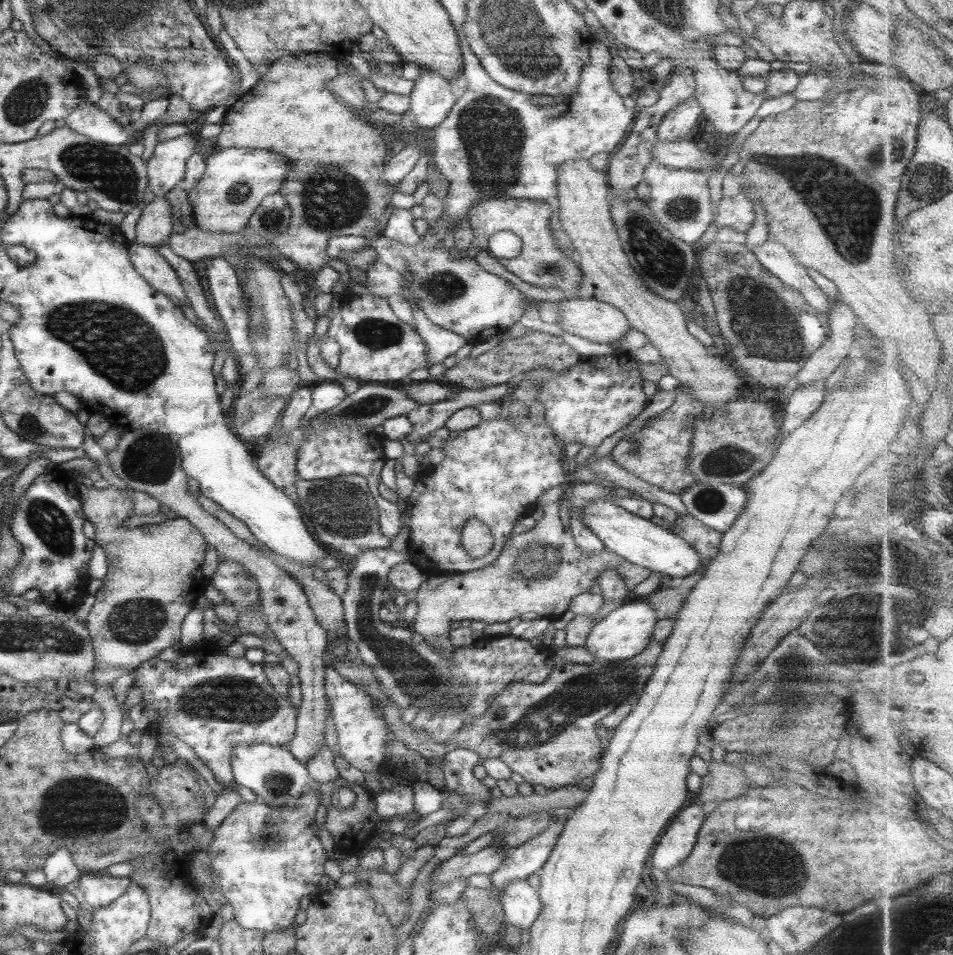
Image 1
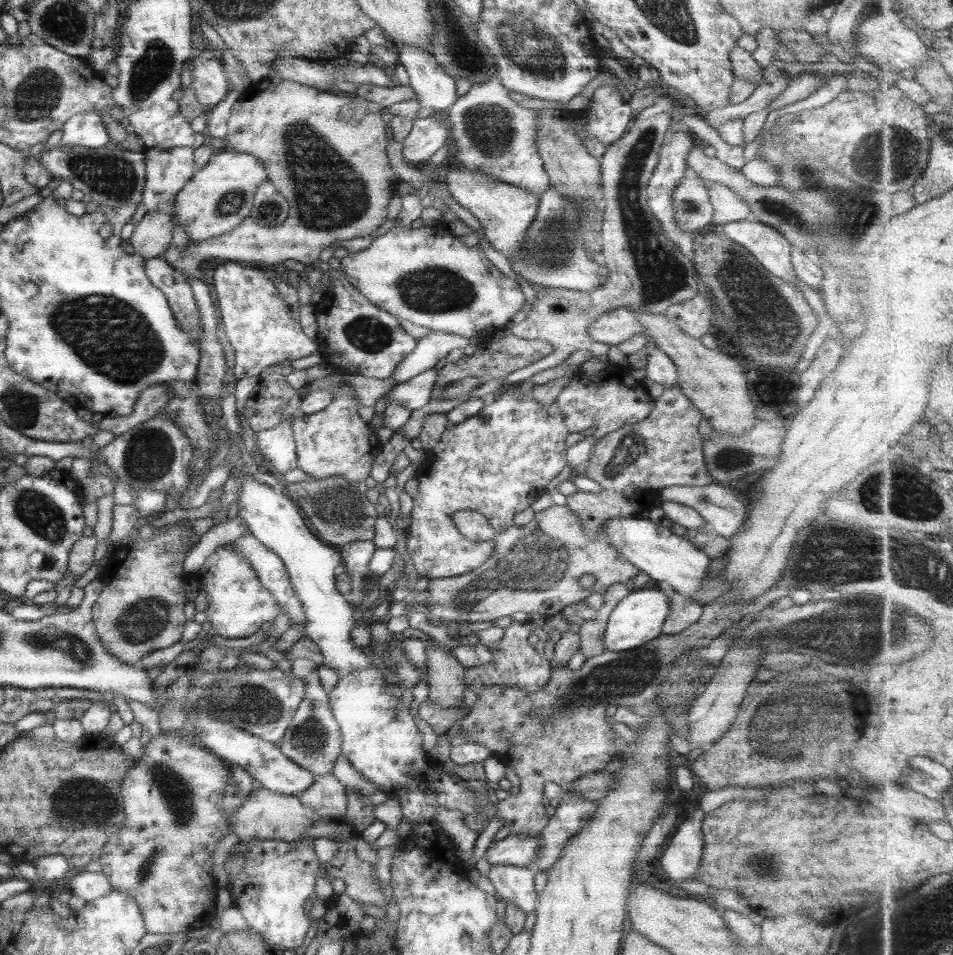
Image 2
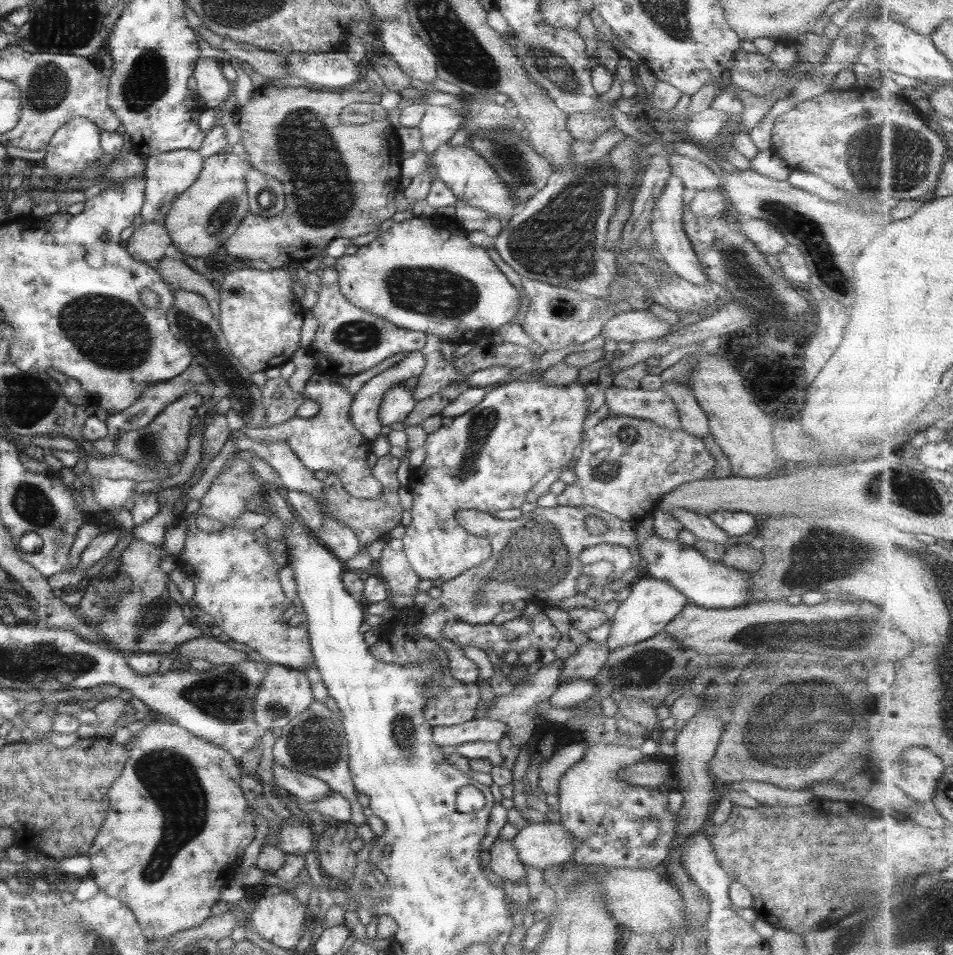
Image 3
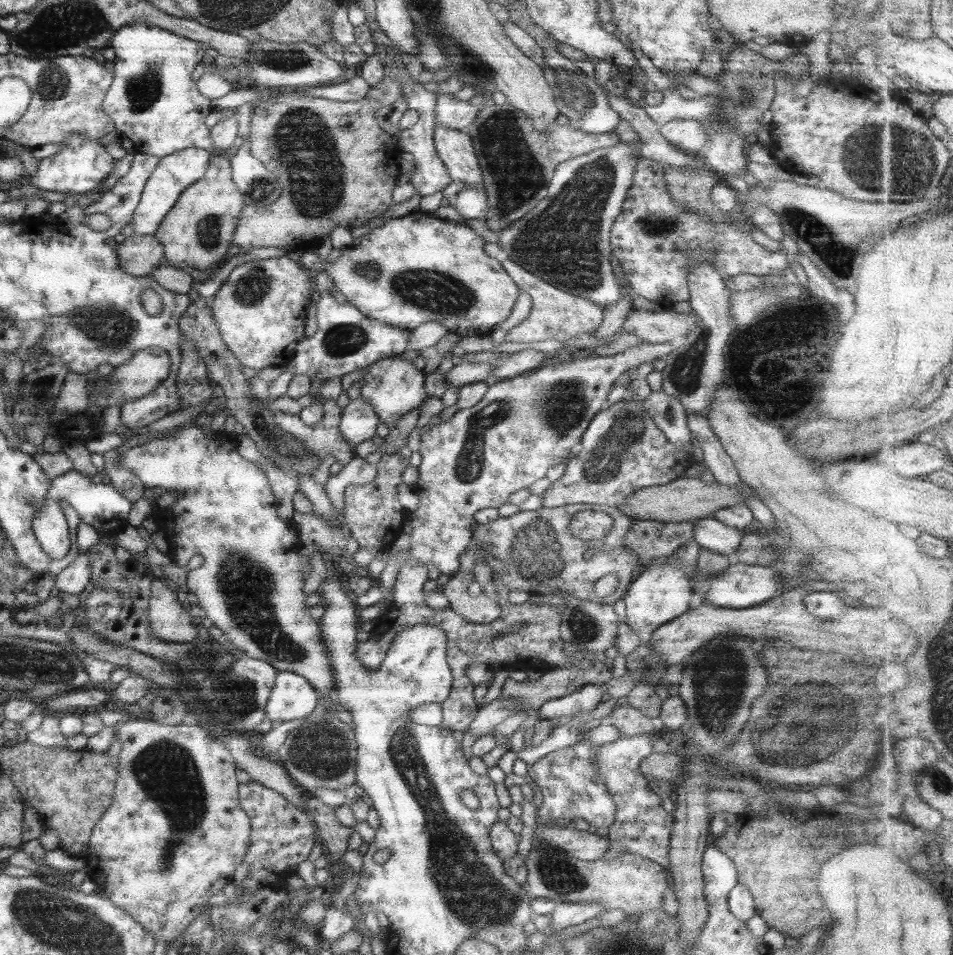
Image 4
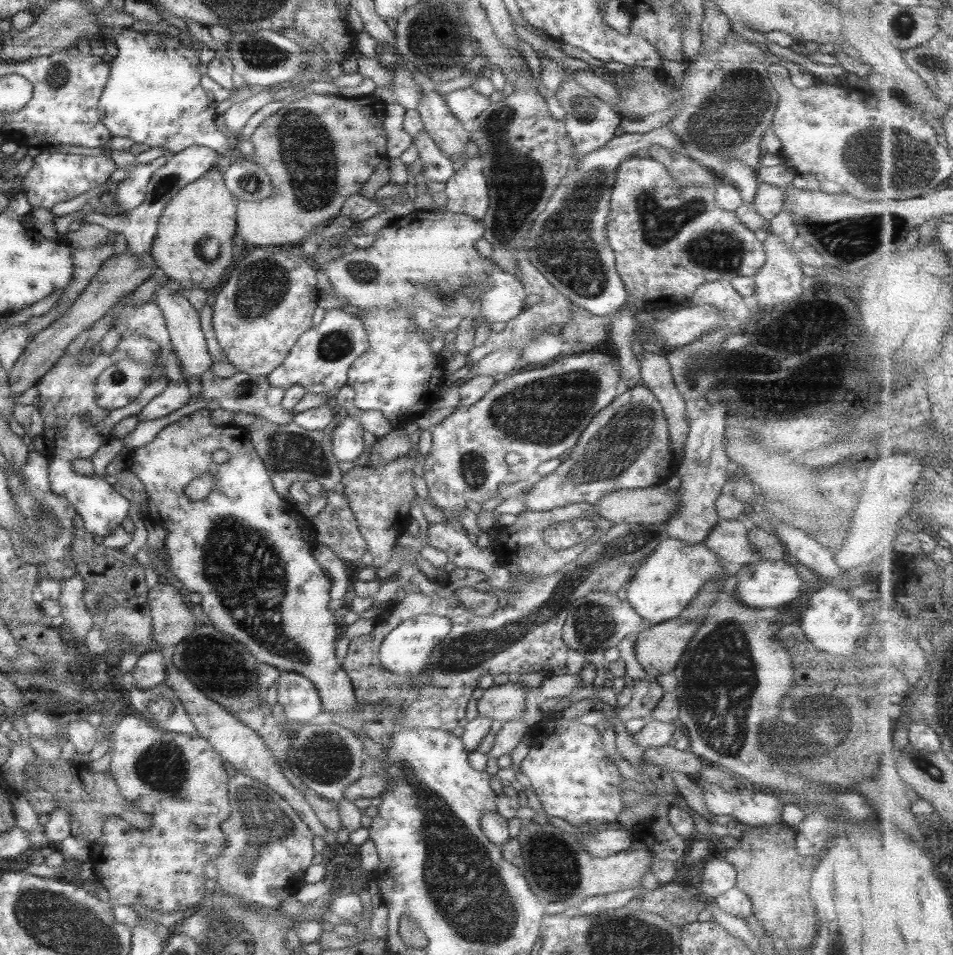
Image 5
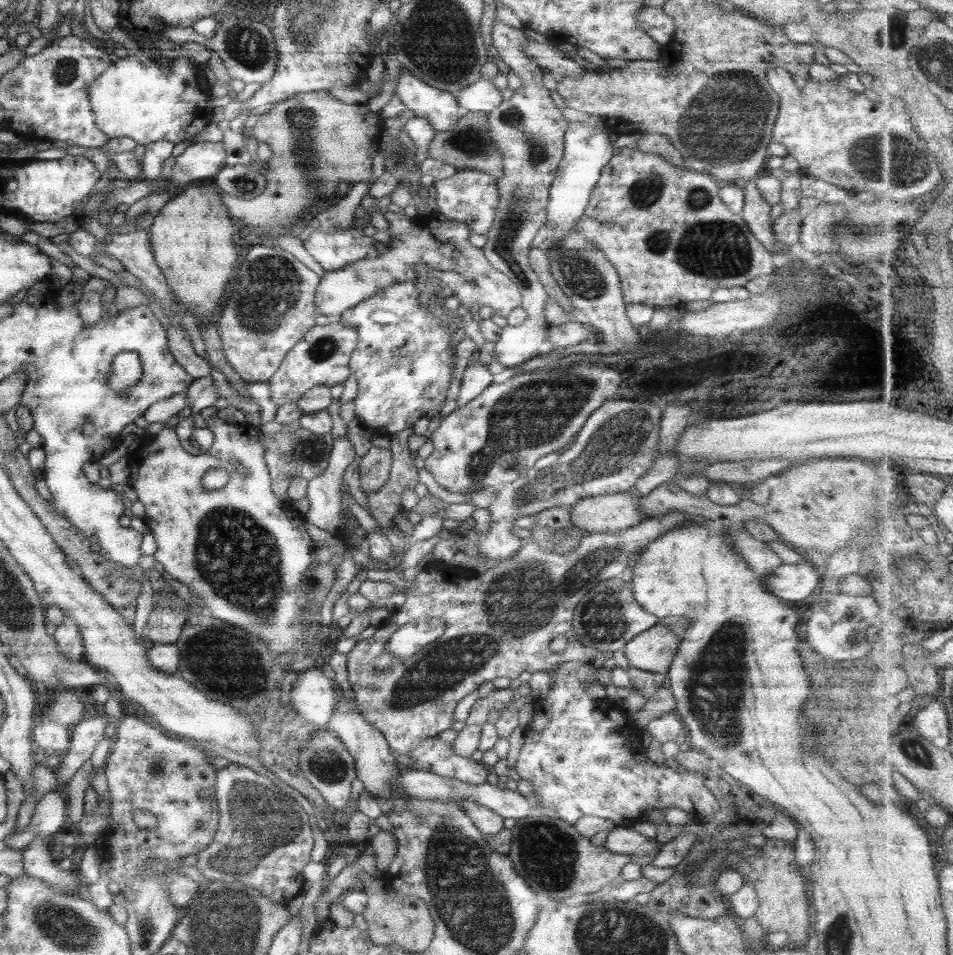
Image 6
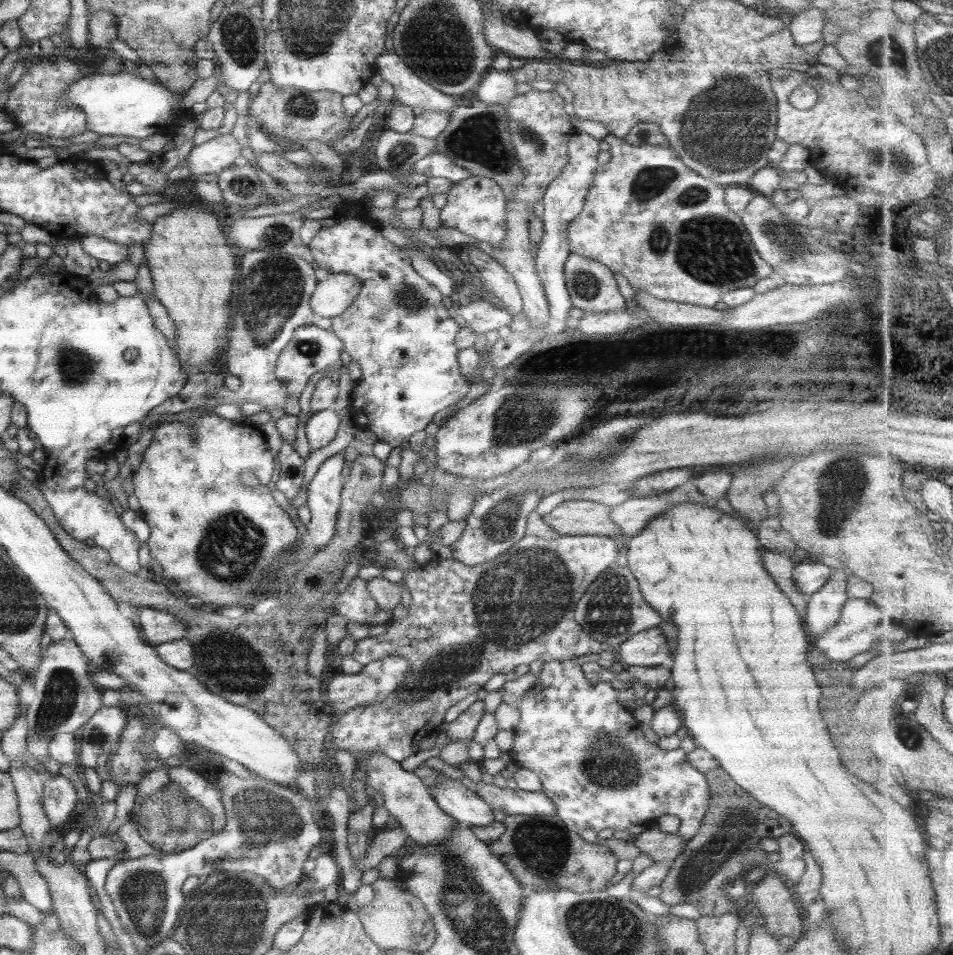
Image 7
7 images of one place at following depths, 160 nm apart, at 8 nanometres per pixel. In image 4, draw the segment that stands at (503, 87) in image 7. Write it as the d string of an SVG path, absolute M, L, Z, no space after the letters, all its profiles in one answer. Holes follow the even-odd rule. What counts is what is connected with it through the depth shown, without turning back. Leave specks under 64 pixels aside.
M452 94L437 95L433 107L435 124L442 125L443 128L451 128L462 131L476 117L478 107L469 105L467 100L456 100Z

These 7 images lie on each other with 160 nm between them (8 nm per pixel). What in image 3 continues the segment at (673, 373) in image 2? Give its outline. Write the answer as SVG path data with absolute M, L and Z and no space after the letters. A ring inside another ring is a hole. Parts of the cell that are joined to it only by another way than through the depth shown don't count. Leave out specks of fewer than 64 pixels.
M675 380L662 382L663 391L671 399L676 411L678 412L679 426L683 432L691 436L702 438L706 437L709 432L707 429L707 418L705 413L697 405L695 398L690 390L683 388Z

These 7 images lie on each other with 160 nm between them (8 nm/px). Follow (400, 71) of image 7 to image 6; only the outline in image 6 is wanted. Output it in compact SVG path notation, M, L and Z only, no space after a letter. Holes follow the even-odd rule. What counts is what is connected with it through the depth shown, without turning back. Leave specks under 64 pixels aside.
M402 69L402 72L398 76L394 94L405 108L413 112L414 117L427 120L435 133L449 130L465 113L457 106L451 93L425 84L406 69Z

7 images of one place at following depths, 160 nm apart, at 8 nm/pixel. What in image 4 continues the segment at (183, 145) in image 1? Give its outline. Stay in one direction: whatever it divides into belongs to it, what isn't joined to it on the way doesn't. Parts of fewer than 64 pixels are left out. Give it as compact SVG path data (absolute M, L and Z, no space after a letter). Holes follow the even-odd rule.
M189 147L159 159L143 185L139 202L129 222L133 226L133 234L152 235L159 226L160 220L163 220L163 216L175 204L181 191L203 176L212 155L201 148Z

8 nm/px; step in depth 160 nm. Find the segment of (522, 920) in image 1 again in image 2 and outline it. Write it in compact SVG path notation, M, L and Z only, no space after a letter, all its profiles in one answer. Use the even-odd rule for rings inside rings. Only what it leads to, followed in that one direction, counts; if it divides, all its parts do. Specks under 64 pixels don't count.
M497 865L489 868L486 877L505 905L513 905L523 915L527 915L534 911L537 896L533 889L534 876L535 874L525 867Z

